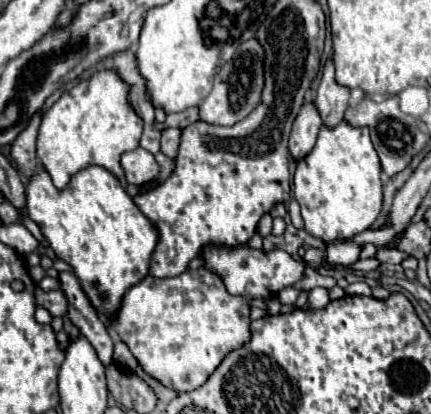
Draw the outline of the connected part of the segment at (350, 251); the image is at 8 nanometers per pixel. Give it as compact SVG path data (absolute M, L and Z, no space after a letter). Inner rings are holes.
M331 243L325 255L327 265L349 265L359 259L361 245L359 243Z

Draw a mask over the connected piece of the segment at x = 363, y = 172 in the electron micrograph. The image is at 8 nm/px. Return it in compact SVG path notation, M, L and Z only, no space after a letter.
M341 121L337 127L323 125L315 147L297 161L293 175L293 193L301 205L305 229L325 243L347 239L369 229L383 203L379 173L381 163L367 127L351 127L347 121Z

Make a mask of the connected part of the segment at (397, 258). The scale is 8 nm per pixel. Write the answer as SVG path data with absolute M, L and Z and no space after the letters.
M377 249L375 253L375 259L383 261L383 263L401 263L407 255L399 249Z

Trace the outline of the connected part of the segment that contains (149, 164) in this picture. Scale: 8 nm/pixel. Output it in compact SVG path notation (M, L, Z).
M141 147L123 153L121 167L125 171L127 181L135 183L135 185L145 185L159 175L159 165L157 165L155 157Z

